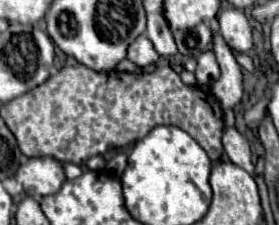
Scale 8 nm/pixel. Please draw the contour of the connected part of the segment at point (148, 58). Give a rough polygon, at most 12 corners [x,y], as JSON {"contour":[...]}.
{"contour":[[139,36],[129,46],[131,62],[149,66],[159,60],[153,42]]}

